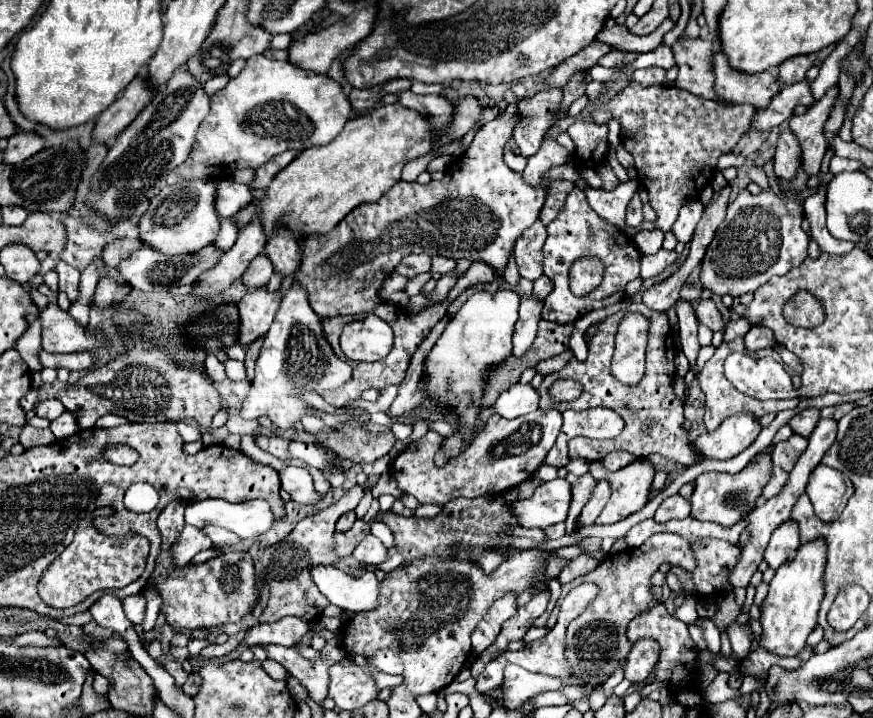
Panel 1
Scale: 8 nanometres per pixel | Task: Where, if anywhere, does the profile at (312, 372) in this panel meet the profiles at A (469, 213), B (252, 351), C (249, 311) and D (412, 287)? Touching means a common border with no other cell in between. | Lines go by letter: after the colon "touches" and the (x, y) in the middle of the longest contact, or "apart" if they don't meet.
A: touches (308, 299)
B: touches (257, 358)
C: touches (274, 316)
D: apart

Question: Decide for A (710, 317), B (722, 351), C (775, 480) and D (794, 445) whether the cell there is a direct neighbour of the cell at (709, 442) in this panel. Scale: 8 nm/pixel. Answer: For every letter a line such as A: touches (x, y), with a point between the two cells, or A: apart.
A: apart
B: touches (730, 415)
C: apart
D: apart

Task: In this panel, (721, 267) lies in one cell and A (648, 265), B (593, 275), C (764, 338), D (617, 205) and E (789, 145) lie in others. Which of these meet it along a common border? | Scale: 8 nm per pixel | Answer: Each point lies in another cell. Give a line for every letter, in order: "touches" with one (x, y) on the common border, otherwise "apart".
A: apart
B: apart
C: apart
D: apart
E: touches (788, 178)

